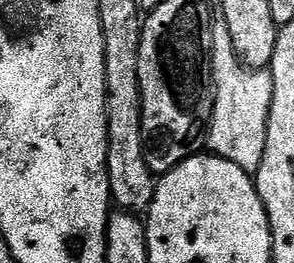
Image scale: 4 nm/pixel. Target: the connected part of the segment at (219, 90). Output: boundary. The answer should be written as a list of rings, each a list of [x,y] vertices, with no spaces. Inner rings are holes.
[[[221,16],[213,19],[213,88],[215,101],[213,103],[213,119],[209,121],[207,131],[208,149],[216,157],[243,168],[249,175],[256,175],[257,169],[263,164],[263,156],[267,148],[267,128],[273,99],[273,75],[268,69],[252,70],[242,62],[235,44],[231,40],[231,32],[227,28],[224,17]]]

